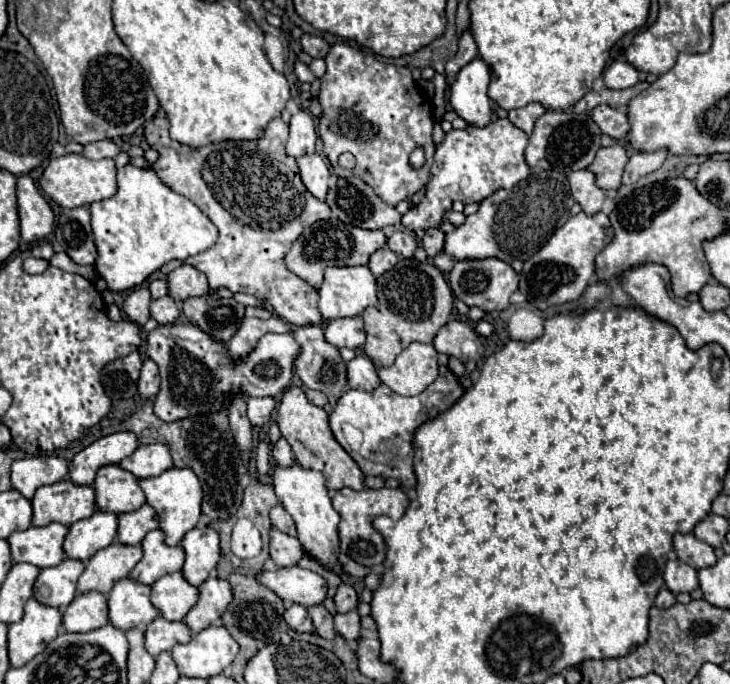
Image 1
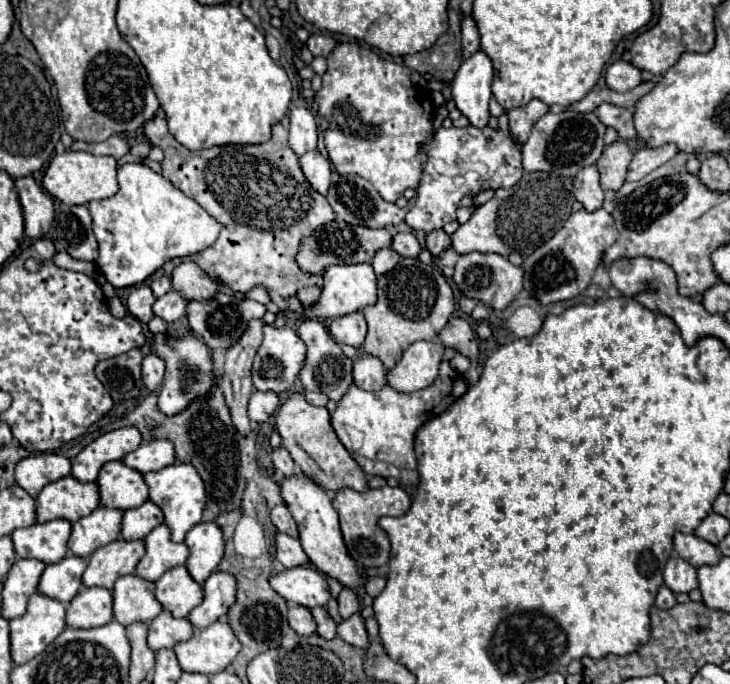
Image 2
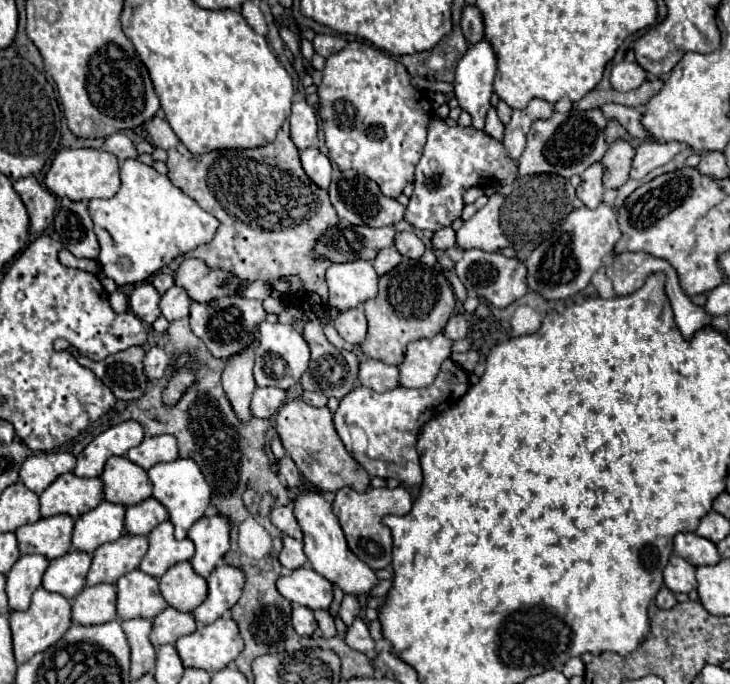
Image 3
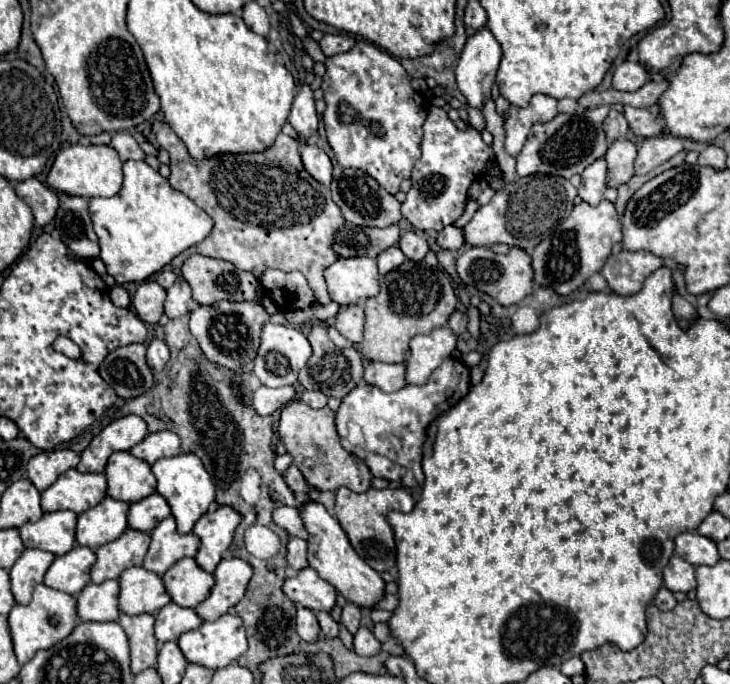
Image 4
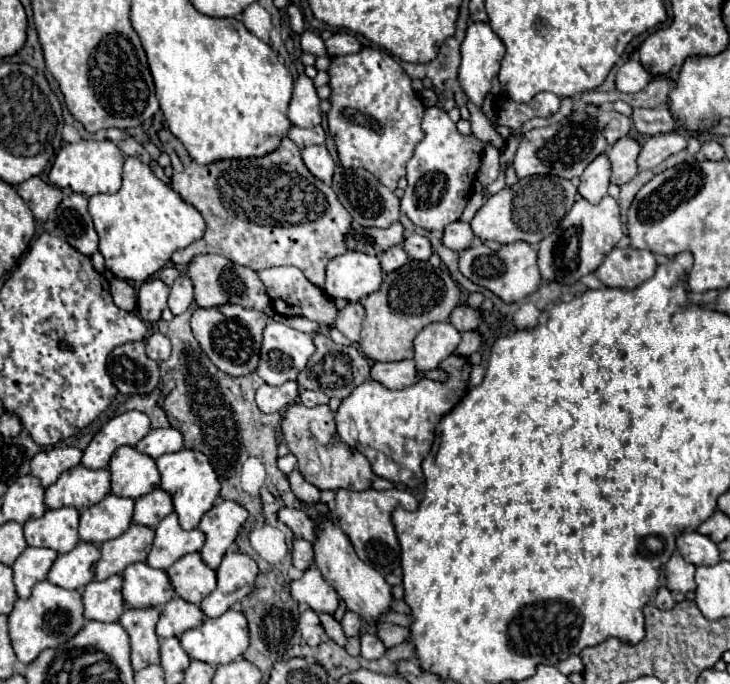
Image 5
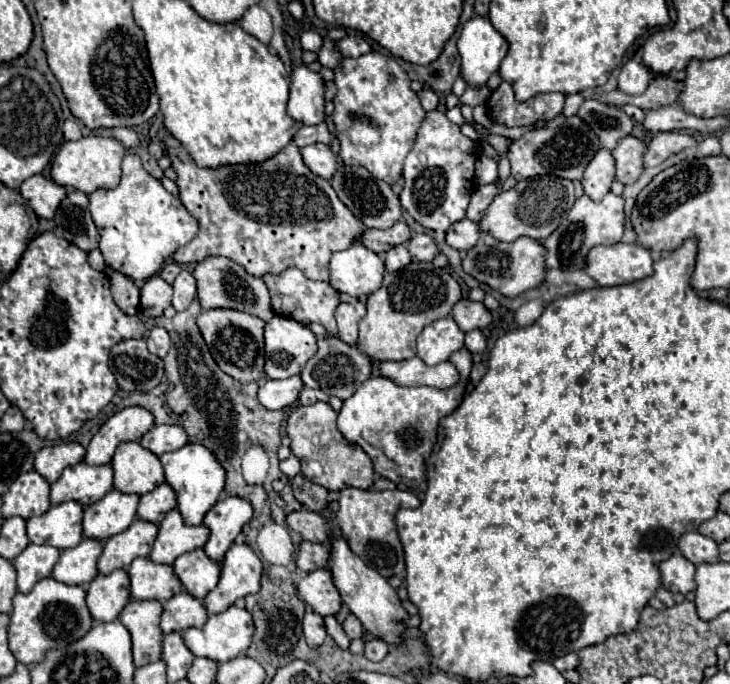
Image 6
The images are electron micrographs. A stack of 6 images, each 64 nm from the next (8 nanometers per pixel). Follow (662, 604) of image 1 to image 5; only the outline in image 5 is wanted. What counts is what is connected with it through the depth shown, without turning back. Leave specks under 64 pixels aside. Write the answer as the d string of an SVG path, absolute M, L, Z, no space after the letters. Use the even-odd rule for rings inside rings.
M660 588L658 594L656 594L656 598L654 598L654 604L656 604L660 610L670 610L676 602L674 602L674 598L672 598L672 594L670 594L668 588Z

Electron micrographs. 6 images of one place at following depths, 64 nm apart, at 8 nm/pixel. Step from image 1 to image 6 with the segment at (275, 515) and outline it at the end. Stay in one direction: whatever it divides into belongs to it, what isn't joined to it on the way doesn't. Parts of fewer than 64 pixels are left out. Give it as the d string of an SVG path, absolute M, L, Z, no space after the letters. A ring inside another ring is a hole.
M302 508L298 512L286 514L286 524L308 542L320 542L320 544L330 542L330 532L328 532L326 520L312 510Z

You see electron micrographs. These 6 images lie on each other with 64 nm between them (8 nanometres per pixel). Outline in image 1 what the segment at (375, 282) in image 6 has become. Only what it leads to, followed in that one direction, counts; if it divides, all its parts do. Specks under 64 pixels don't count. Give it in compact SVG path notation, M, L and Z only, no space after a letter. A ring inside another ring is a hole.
M368 266L324 270L318 302L324 320L360 316L368 306L376 306L376 278Z

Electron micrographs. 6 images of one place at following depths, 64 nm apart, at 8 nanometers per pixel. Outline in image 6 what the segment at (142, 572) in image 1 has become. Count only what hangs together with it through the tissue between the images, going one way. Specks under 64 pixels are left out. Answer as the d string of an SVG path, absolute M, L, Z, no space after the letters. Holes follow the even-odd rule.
M172 510L158 524L158 536L150 552L150 560L154 564L172 564L184 552L202 548L208 540L208 528L186 526L180 512Z

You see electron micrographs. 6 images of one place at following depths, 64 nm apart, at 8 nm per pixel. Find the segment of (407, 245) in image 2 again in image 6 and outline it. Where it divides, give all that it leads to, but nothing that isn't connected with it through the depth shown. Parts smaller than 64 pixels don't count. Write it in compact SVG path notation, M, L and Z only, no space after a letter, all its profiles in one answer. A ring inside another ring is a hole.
M416 234L408 242L408 252L412 254L412 258L420 262L432 262L434 256L438 254L438 248L428 234Z

